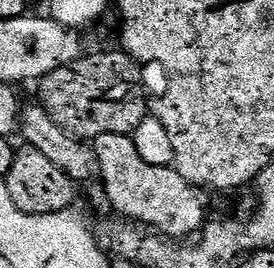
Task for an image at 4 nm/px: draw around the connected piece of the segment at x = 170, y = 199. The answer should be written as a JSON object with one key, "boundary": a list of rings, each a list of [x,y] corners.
{"boundary":[[[101,134],[93,141],[93,147],[99,163],[98,179],[103,180],[103,192],[115,211],[112,213],[146,224],[167,239],[185,240],[202,229],[205,215],[200,189],[181,178],[174,166],[166,168],[145,162],[145,158],[137,154],[134,139],[125,134]]]}

